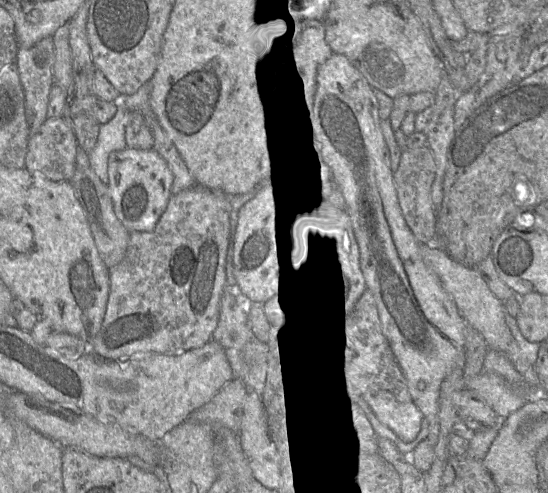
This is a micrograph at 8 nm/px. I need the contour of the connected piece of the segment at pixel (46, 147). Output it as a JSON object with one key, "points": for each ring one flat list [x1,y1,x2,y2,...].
{"points":[[47,118,28,139,25,167,52,181,69,181,75,171,77,140,63,118]]}

